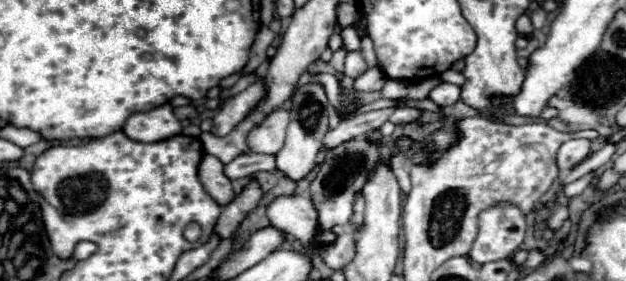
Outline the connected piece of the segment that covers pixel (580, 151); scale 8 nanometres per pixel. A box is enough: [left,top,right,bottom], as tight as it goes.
[557,139,591,171]

